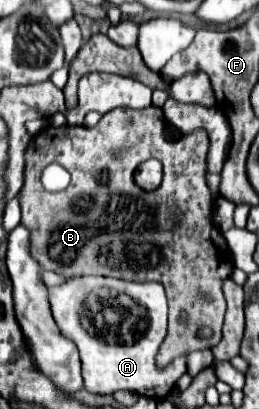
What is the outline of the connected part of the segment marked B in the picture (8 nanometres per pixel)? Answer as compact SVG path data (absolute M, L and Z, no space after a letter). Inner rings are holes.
M149 106L145 110L131 110L131 108L117 108L117 110L111 110L107 112L95 126L47 126L43 128L31 142L31 146L27 148L25 152L25 184L21 188L21 224L25 224L29 230L31 230L31 254L33 258L41 264L43 270L53 270L57 274L63 274L67 278L73 278L73 276L85 276L85 274L99 274L99 276L113 276L113 278L121 278L121 280L133 280L133 282L159 282L163 284L165 292L167 292L167 300L169 300L169 336L165 338L165 344L161 346L161 352L157 356L157 360L161 364L167 364L169 360L173 360L175 356L183 354L183 352L193 352L193 350L203 350L203 348L213 348L219 340L221 340L221 326L223 326L223 316L225 316L225 298L223 298L223 282L231 276L233 272L233 256L227 248L227 242L221 234L221 230L217 226L213 226L213 220L211 220L211 214L213 214L213 206L215 206L215 198L213 198L213 192L211 188L207 186L207 152L209 152L209 136L203 128L197 128L195 132L191 134L177 134L173 132L171 138L167 138L167 132L169 132L169 122L163 114L161 108L155 108L155 106ZM113 152L119 152L119 156L115 158ZM151 158L157 158L161 164L163 164L163 182L157 190L153 192L147 192L147 190L141 190L139 186L135 186L135 170L139 168L139 164L143 164L145 160L151 160ZM51 162L57 162L61 164L63 168L69 170L71 174L71 184L63 190L63 192L47 192L41 184L41 172L47 164ZM203 296L211 296L213 302L205 302ZM181 316L187 316L185 322L181 322ZM201 328L211 328L213 330L213 336L209 338L201 338L199 336L199 330Z

